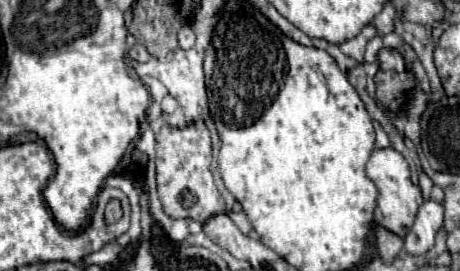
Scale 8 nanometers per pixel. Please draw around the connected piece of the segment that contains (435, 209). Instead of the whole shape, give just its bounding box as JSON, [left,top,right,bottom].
[404,201,444,255]

